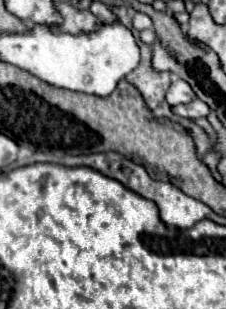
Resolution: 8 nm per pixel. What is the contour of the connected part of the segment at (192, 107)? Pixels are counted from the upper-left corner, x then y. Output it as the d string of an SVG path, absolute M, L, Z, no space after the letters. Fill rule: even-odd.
M194 99L192 103L188 105L180 105L180 107L172 107L172 111L180 117L188 117L188 119L200 119L200 117L208 117L210 113L210 107L200 101L200 99Z

